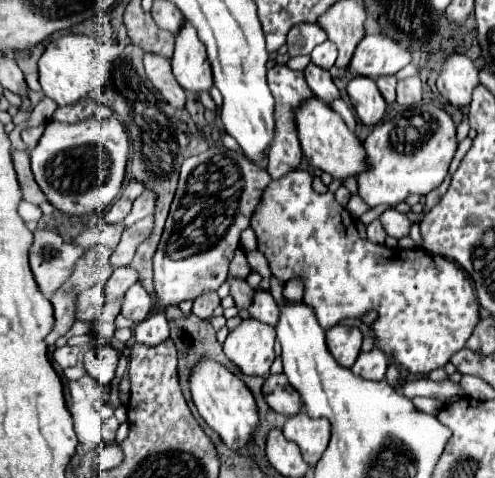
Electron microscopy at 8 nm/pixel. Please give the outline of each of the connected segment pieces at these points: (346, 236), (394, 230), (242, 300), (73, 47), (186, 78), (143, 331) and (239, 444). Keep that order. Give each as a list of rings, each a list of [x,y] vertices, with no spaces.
[[[294,171],[294,173],[288,173],[286,177],[282,177],[282,181],[270,181],[270,185],[266,187],[266,193],[264,193],[264,199],[262,203],[256,207],[254,211],[254,217],[250,221],[250,227],[256,231],[258,235],[258,249],[266,255],[268,263],[272,265],[272,275],[288,281],[292,275],[302,275],[304,279],[304,285],[306,285],[306,291],[304,291],[304,301],[308,305],[314,305],[314,313],[318,313],[318,323],[322,325],[322,329],[330,329],[334,325],[338,325],[342,319],[360,319],[362,315],[366,315],[368,311],[376,311],[378,313],[378,319],[376,323],[372,325],[372,331],[378,339],[376,347],[382,347],[384,353],[394,353],[394,359],[390,359],[388,363],[396,363],[400,369],[406,367],[410,373],[430,373],[432,369],[438,369],[438,367],[444,367],[448,363],[448,359],[464,349],[464,343],[466,339],[470,337],[470,333],[474,331],[476,323],[478,323],[478,301],[476,301],[476,295],[474,295],[474,289],[472,289],[472,283],[470,283],[470,277],[464,269],[460,269],[454,261],[446,259],[446,257],[440,257],[440,255],[434,255],[426,249],[406,249],[402,251],[400,247],[398,249],[390,249],[386,245],[374,245],[374,243],[368,243],[368,239],[362,239],[354,227],[354,217],[342,207],[336,203],[334,199],[334,193],[332,191],[326,191],[326,193],[316,193],[312,189],[312,175],[308,171]]]
[[[386,209],[382,213],[380,221],[382,221],[382,227],[384,227],[384,231],[386,231],[388,237],[394,237],[394,239],[400,241],[400,239],[404,239],[404,237],[410,235],[412,221],[404,213],[400,213],[398,209]]]
[[[230,279],[228,285],[230,285],[230,295],[236,301],[236,307],[238,309],[248,309],[250,293],[254,293],[254,289],[244,279]]]
[[[64,35],[52,41],[38,61],[40,85],[46,97],[50,97],[58,107],[74,105],[84,97],[90,97],[92,91],[104,87],[106,77],[110,73],[110,47],[100,45],[96,39],[88,35]]]
[[[184,21],[176,35],[176,51],[172,57],[172,71],[176,81],[186,91],[208,91],[212,87],[210,61],[206,57],[206,47],[198,39],[196,29],[190,21]]]
[[[150,315],[146,321],[138,323],[134,329],[134,337],[138,343],[148,345],[148,347],[156,347],[160,343],[164,343],[168,339],[168,323],[164,315]]]
[[[200,357],[196,365],[190,369],[190,393],[202,419],[222,437],[222,441],[230,449],[240,451],[248,443],[250,435],[254,433],[258,425],[256,403],[246,383],[236,373],[232,373],[226,365],[218,363],[216,359]]]

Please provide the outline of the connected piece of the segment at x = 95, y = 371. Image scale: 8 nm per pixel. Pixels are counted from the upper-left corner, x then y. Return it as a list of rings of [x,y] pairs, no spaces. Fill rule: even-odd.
[[[114,345],[90,349],[84,355],[84,367],[100,385],[108,385],[118,367],[118,349]]]

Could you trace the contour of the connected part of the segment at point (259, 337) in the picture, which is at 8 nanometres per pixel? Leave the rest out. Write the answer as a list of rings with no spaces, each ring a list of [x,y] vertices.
[[[250,317],[228,333],[224,353],[246,375],[266,375],[274,361],[274,341],[274,327]]]

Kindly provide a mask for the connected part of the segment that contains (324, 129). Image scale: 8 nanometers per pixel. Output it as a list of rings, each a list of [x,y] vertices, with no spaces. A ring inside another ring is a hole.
[[[316,97],[302,101],[294,109],[294,123],[296,123],[296,135],[300,139],[302,153],[312,167],[318,167],[318,169],[330,173],[334,179],[342,179],[346,175],[358,175],[364,169],[362,143],[346,127],[344,119],[324,101],[320,101]]]

